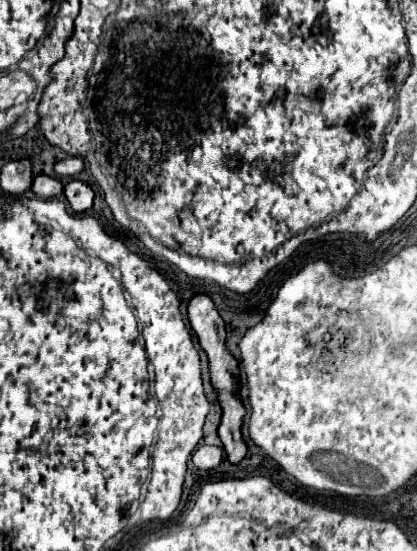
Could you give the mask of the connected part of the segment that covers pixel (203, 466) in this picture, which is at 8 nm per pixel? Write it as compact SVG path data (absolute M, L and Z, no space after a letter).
M200 446L194 454L192 454L192 462L196 468L200 470L210 470L216 468L222 462L222 450L216 446Z

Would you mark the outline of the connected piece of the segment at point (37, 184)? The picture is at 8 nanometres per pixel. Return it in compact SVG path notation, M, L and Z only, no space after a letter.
M40 174L40 176L34 176L30 190L40 198L56 198L62 194L62 182L58 178Z

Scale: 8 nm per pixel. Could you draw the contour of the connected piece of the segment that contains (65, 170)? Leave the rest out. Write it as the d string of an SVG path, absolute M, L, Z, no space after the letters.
M64 158L54 164L54 172L58 176L74 176L74 174L82 172L82 168L84 168L82 160L76 160L76 158Z

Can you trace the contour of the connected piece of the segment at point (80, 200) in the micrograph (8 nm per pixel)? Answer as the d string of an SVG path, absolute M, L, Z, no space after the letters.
M72 180L64 186L64 196L70 202L74 212L84 212L88 208L92 208L92 200L94 200L94 192L86 182L80 180Z

